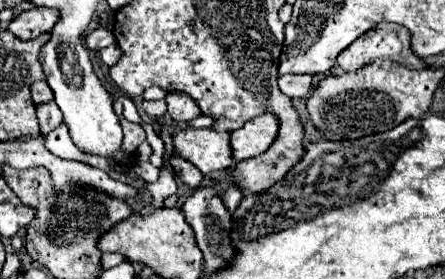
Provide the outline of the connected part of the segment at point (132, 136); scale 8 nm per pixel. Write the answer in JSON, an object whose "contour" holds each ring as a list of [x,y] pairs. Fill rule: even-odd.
{"contour":[[[114,101],[114,111],[116,111],[116,115],[118,115],[118,119],[120,119],[120,125],[122,125],[122,131],[124,131],[124,153],[126,155],[136,155],[136,149],[138,149],[138,145],[146,139],[146,133],[144,133],[144,129],[140,127],[140,125],[136,125],[136,123],[130,123],[124,115],[122,115],[122,103],[120,101]]]}

